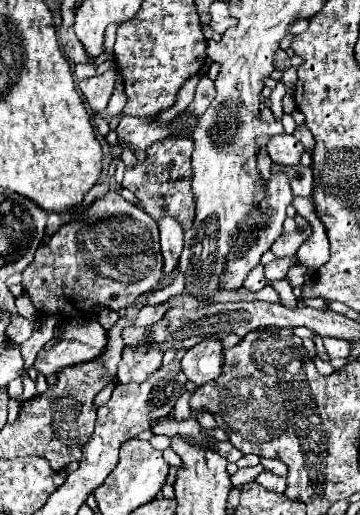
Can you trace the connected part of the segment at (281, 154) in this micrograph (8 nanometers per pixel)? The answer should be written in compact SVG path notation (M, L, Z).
M276 135L268 141L266 145L268 155L272 157L274 163L282 163L282 165L298 165L300 157L304 153L302 143L294 137L294 135Z

